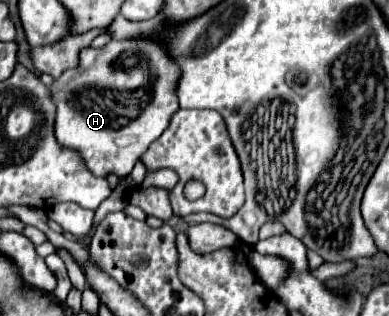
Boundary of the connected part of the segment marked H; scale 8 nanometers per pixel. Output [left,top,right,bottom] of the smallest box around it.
[50,39,178,177]

